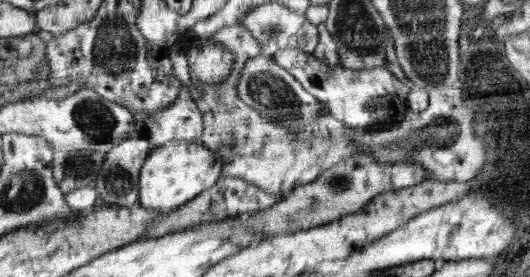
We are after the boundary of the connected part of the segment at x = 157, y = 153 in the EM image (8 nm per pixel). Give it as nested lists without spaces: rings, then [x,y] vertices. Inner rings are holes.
[[[202,139],[165,143],[164,146],[156,147],[156,150],[152,151],[140,171],[139,204],[150,210],[174,212],[213,188],[222,176],[223,161],[214,155],[211,148],[202,143]]]

